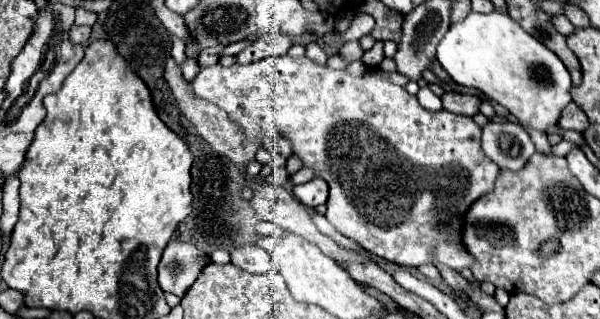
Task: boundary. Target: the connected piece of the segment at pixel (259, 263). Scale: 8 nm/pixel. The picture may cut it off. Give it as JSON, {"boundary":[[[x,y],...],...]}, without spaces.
{"boundary":[[[240,246],[232,252],[232,264],[250,272],[250,274],[264,274],[270,272],[272,258],[260,246]]]}

